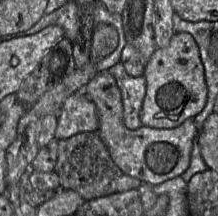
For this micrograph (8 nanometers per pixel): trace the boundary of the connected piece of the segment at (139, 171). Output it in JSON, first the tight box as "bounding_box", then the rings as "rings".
{"bounding_box":[82,72,198,186],"rings":[[[108,72],[97,73],[82,90],[96,105],[99,127],[97,133],[120,170],[151,186],[163,183],[181,174],[190,164],[194,137],[198,134],[193,118],[175,128],[158,129],[141,126],[128,129],[123,121],[123,105],[115,78]]]}

